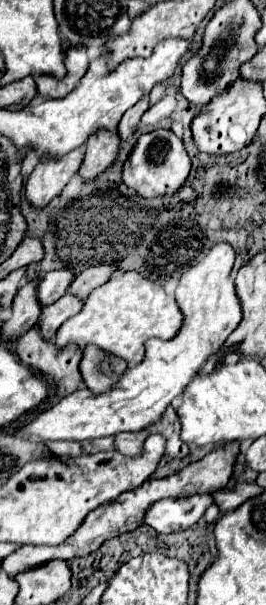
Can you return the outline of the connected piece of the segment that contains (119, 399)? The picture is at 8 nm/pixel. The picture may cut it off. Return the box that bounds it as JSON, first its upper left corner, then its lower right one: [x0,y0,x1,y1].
[20,243,242,441]

